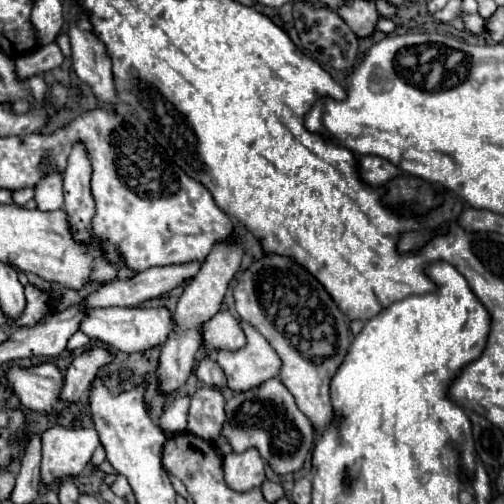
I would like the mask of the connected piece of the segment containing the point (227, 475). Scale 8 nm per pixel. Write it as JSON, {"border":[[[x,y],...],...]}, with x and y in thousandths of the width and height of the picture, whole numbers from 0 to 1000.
{"border":[[[496,891],[488,899],[456,899],[444,911],[444,954],[456,970],[484,978],[524,958],[524,915],[512,895]]]}

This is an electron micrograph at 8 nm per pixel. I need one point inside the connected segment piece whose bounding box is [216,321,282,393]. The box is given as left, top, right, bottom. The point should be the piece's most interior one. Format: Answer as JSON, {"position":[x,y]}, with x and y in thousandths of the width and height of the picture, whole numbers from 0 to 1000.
{"position":[490,730]}

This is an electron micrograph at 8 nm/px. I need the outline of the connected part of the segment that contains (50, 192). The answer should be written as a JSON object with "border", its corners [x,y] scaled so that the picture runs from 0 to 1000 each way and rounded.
{"border":[[[99,300],[87,304],[87,315],[79,323],[79,339],[83,339],[83,355],[71,367],[71,387],[67,387],[75,415],[83,415],[83,419],[119,415],[127,407],[123,343],[115,335],[107,335],[107,315],[103,315]]]}

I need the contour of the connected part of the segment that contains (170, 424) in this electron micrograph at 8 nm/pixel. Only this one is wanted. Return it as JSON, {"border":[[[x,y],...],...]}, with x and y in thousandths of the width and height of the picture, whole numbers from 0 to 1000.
{"border":[[[353,788],[333,808],[325,808],[325,823],[317,827],[317,843],[329,859],[357,859],[369,851],[369,827],[373,827],[373,788]]]}

